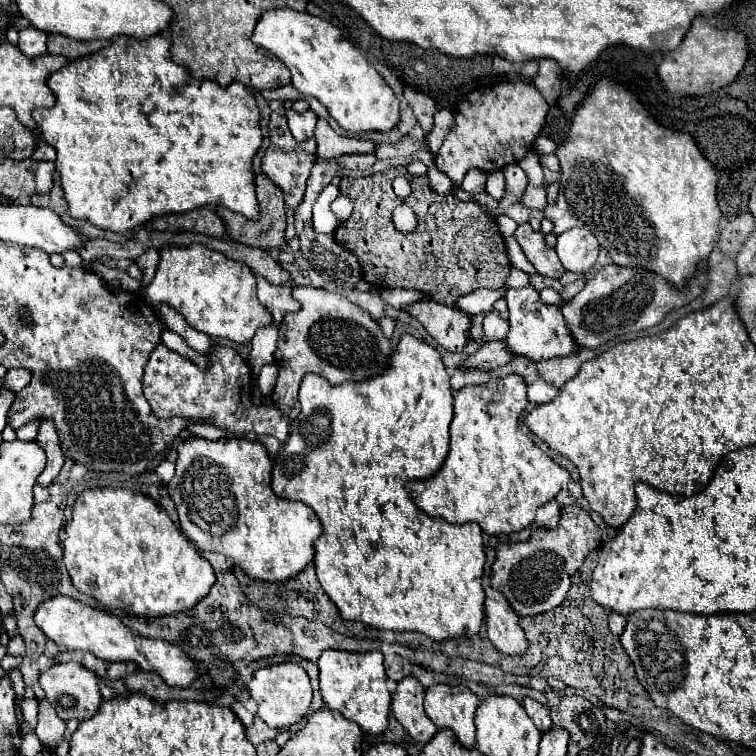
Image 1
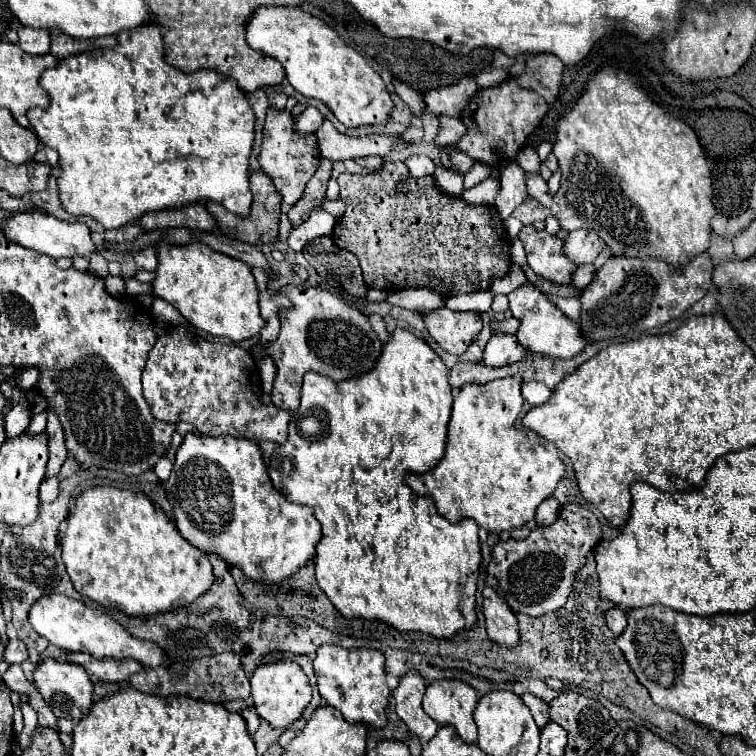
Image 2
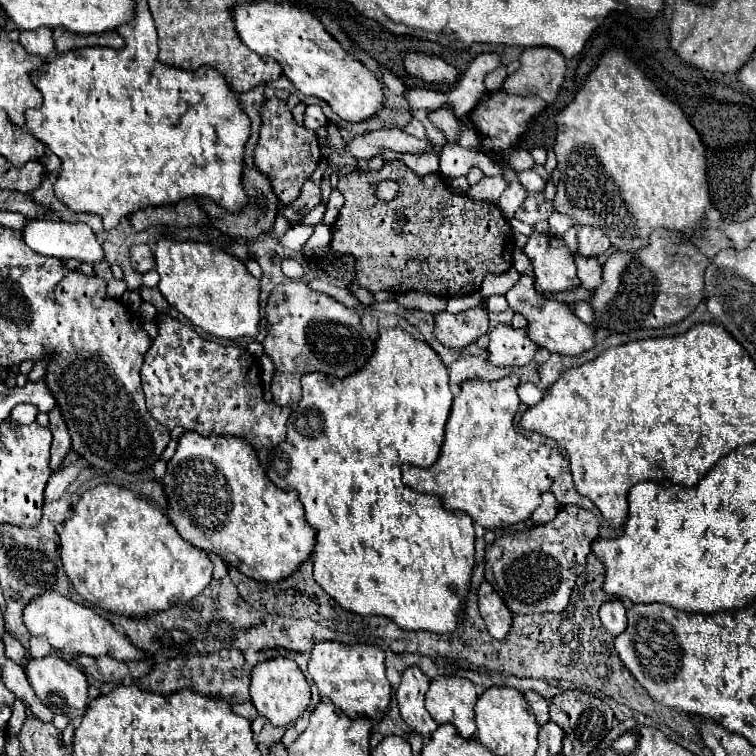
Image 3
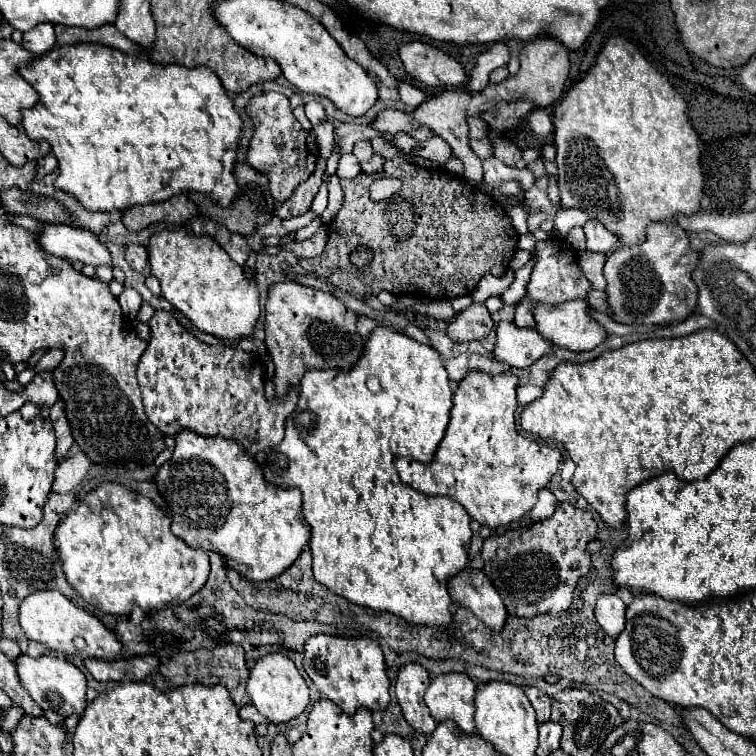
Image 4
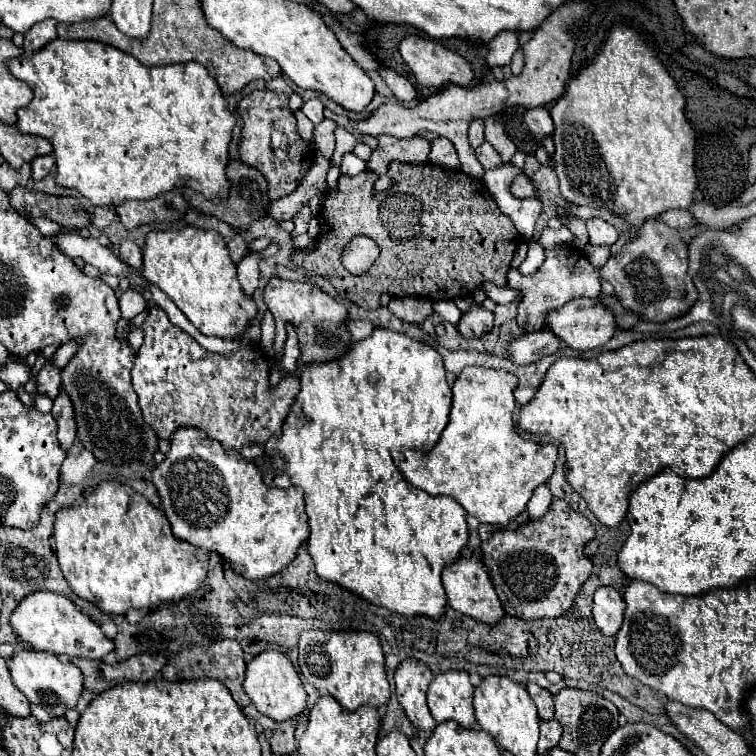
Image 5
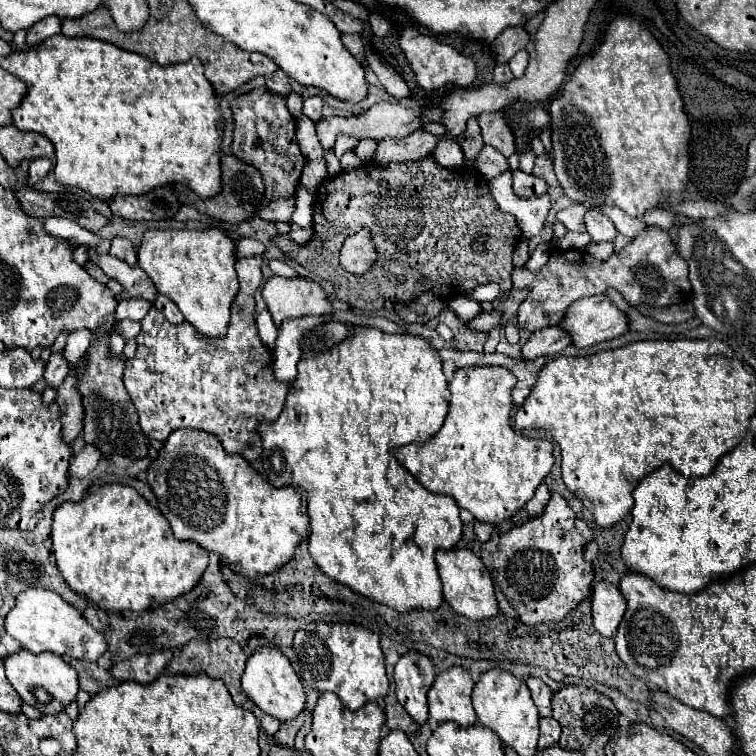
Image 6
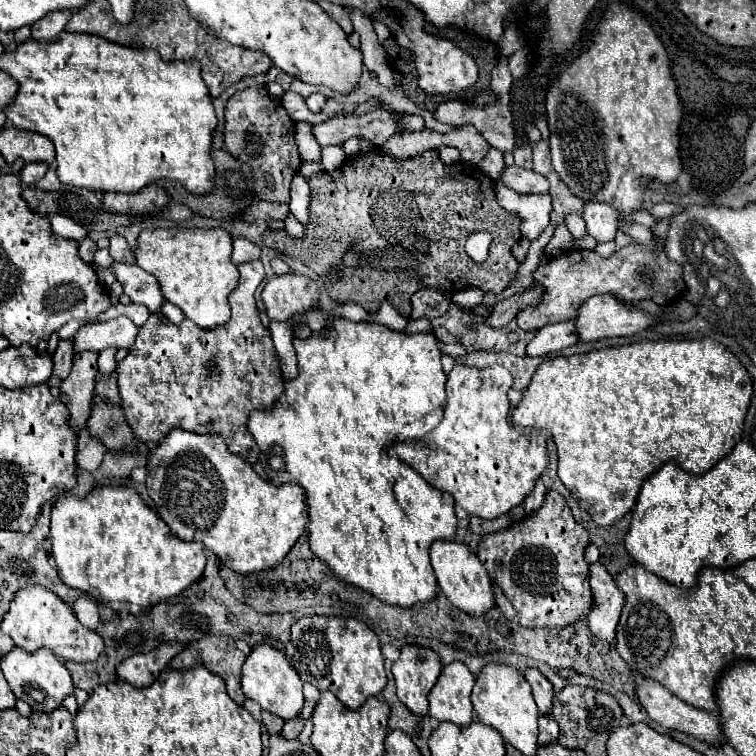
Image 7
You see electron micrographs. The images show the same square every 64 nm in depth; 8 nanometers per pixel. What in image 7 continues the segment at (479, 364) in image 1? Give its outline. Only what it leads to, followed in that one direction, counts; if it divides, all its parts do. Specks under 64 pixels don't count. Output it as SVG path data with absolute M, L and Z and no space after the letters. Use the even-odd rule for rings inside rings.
M576 320L560 322L560 324L548 324L536 332L532 342L526 348L528 356L548 356L558 350L564 350L578 342L576 336Z

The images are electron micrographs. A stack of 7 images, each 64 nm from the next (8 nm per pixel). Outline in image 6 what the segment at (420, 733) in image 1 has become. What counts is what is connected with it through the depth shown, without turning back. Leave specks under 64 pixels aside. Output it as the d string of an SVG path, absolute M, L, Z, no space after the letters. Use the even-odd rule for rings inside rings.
M420 652L404 654L394 666L398 702L418 724L428 722L426 694L434 684L434 678L436 670L432 660Z

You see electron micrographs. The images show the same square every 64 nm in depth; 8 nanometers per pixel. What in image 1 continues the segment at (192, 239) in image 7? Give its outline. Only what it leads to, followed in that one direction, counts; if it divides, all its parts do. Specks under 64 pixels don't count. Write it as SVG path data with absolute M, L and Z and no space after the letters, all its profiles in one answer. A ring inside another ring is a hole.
M204 244L162 248L156 276L152 284L142 290L142 298L152 306L166 302L198 332L222 336L236 344L250 342L258 328L272 324L272 316L256 298L256 278L252 270L246 264L206 248Z

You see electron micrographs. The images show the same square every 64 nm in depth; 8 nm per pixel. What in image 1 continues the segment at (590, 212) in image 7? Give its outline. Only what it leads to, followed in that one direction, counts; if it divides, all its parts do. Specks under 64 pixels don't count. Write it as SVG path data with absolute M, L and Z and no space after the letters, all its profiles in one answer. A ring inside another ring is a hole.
M572 228L558 236L556 244L562 266L570 272L588 272L600 252L596 236L586 228Z

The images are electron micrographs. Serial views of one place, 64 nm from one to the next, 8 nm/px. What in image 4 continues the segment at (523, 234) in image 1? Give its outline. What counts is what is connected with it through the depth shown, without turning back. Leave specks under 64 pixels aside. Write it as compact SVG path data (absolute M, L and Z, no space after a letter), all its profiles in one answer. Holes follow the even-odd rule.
M554 238L554 240L548 240L548 242L538 242L536 250L538 250L538 260L536 260L536 266L532 270L524 302L516 306L514 324L520 326L520 328L534 328L532 308L536 304L560 304L560 302L574 300L574 298L584 298L584 294L590 294L590 290L592 290L590 280L584 276L580 264L578 264L576 252L570 250L566 240Z

